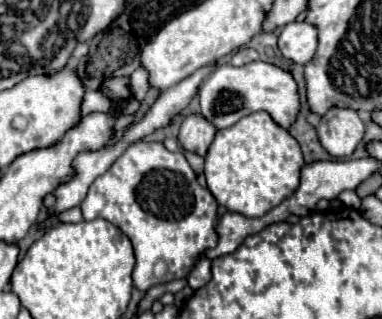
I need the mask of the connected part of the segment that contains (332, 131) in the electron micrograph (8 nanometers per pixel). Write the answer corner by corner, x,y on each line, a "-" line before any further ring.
331,109
317,125
323,149
333,157
349,157
365,135
365,125
353,109

